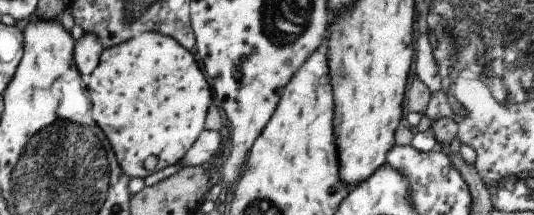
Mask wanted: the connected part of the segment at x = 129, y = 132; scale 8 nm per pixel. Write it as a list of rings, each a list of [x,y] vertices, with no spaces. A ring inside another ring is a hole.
[[[156,32],[143,33],[135,38],[129,39],[127,42],[113,46],[113,48],[104,49],[101,53],[99,64],[89,76],[84,77],[84,81],[90,101],[91,116],[97,123],[97,126],[101,128],[105,136],[109,139],[119,166],[121,166],[121,168],[124,170],[124,173],[127,174],[130,179],[135,177],[144,179],[146,176],[149,176],[158,170],[162,170],[167,166],[178,164],[181,161],[181,158],[187,154],[189,148],[193,146],[193,143],[204,131],[204,124],[209,106],[212,102],[215,102],[214,92],[207,83],[201,68],[199,68],[199,64],[193,57],[193,54],[191,54],[191,52],[184,46],[181,46],[177,40],[173,40],[171,36],[165,36],[164,34]]]

